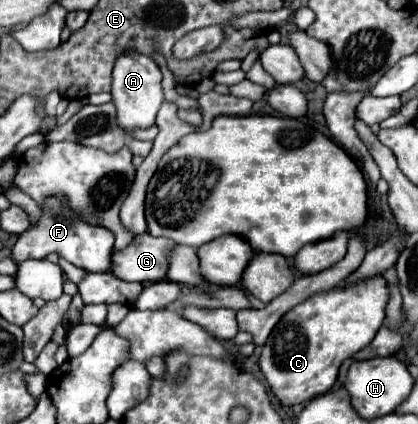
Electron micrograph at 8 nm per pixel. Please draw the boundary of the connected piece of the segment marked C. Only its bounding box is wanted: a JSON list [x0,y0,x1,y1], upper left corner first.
[259,276,389,406]

